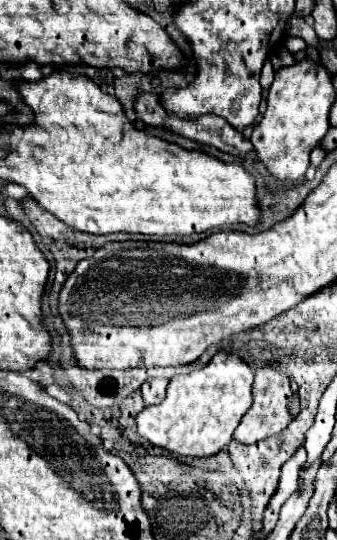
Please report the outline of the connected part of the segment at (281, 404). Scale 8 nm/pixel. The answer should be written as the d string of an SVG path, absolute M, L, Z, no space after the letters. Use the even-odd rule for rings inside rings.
M259 369L255 375L255 383L253 383L253 405L241 419L233 437L241 443L257 443L265 437L277 435L281 429L285 429L295 419L289 411L289 403L293 397L295 393L289 387L289 377L283 377L281 373L275 373L273 369ZM261 373L267 373L267 375L261 377Z

